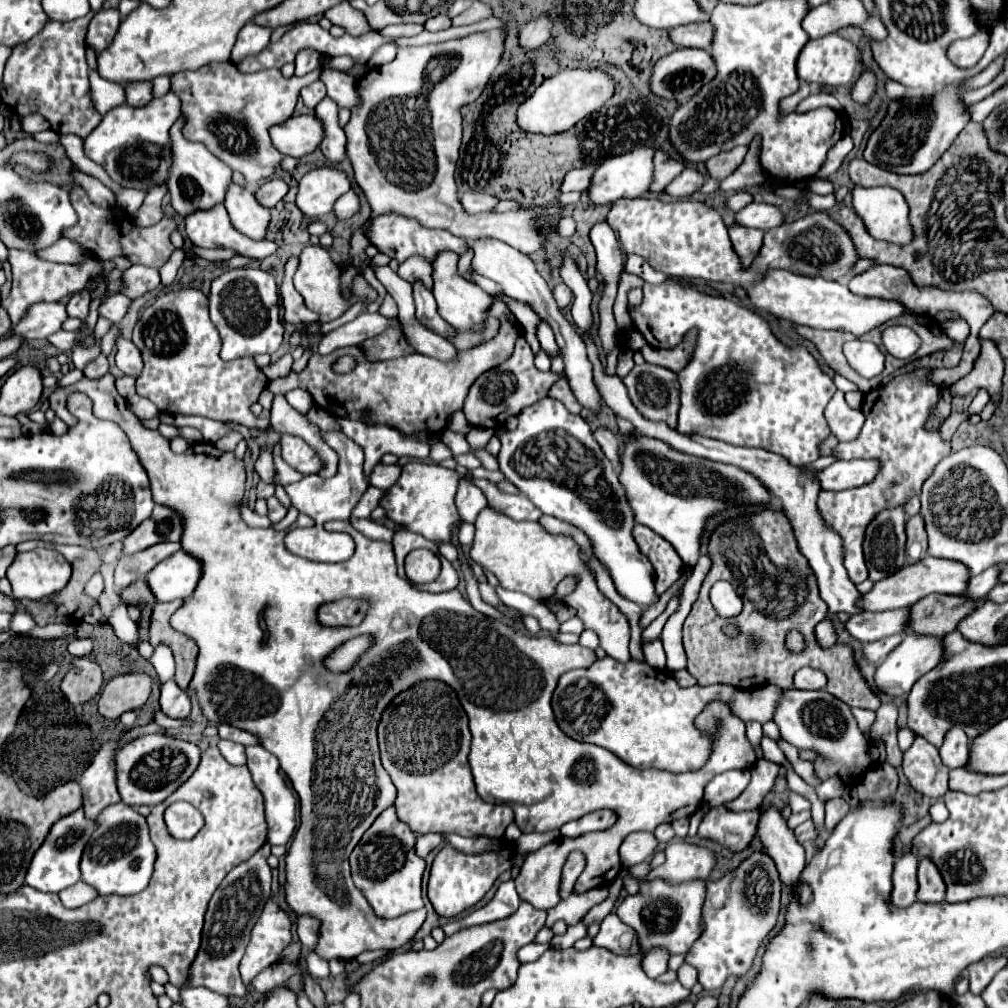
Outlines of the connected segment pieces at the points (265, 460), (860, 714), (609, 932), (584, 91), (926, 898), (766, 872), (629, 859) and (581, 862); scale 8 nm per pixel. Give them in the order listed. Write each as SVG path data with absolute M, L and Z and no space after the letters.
M264 452L255 463L255 470L259 474L261 480L265 480L267 484L271 484L271 478L273 478L273 455Z
M853 708L851 710L853 712L853 716L855 716L855 720L857 720L857 726L865 732L871 724L873 724L873 720L875 720L875 712L871 712L871 710L861 710L861 708Z
M611 912L609 916L603 918L599 934L593 938L593 944L607 948L615 954L633 956L633 954L641 952L635 930L631 926L623 924L615 912Z
M567 68L551 78L545 78L535 92L523 100L517 108L517 126L529 134L559 134L575 126L579 120L587 118L591 112L597 112L607 98L613 94L613 80L607 72L601 70L581 70Z
M929 858L919 860L917 882L919 882L919 890L917 890L919 902L943 902L945 900L945 882L937 866Z
M761 852L749 856L737 870L725 874L717 882L707 882L707 898L703 904L705 932L687 952L687 962L699 970L699 982L705 990L721 988L727 976L743 976L753 958L777 926L781 898L781 880L771 858L761 858Z
M633 832L629 834L621 848L619 848L619 854L621 854L621 864L625 868L633 866L633 864L639 864L643 862L647 856L655 854L655 848L659 846L659 842L655 840L653 832Z
M573 850L567 856L567 862L563 866L563 876L561 876L561 884L559 884L561 898L567 898L573 892L573 884L579 878L579 874L583 872L583 868L585 868L585 856L579 850L577 852Z

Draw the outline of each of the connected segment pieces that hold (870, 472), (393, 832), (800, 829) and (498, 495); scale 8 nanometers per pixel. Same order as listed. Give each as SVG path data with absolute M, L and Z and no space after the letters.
M841 460L821 470L815 478L819 480L821 490L839 492L871 482L875 472L879 472L879 464L875 464L875 460Z
M395 808L379 814L373 826L363 834L361 842L351 852L351 874L355 886L363 892L371 908L381 918L397 918L405 912L423 908L421 876L425 860L415 854L415 834L395 816Z
M807 820L807 822L803 822L803 824L799 824L799 826L795 828L795 836L797 836L797 840L803 844L803 842L807 842L807 840L811 840L811 842L817 840L819 832L817 832L813 820Z
M473 478L473 482L487 494L489 506L511 516L513 520L539 520L541 518L541 510L525 494L513 496L513 494L501 492L495 483L486 479Z

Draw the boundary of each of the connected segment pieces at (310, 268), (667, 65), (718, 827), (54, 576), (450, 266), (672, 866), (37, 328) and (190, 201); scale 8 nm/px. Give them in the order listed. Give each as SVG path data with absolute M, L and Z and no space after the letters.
M307 246L301 252L299 268L293 276L293 284L297 292L303 296L307 308L319 314L321 323L335 320L347 310L347 302L341 296L341 268L331 260L327 250L321 246Z
M677 48L667 56L661 56L651 70L651 78L647 80L649 90L663 100L675 100L675 102L687 102L699 88L715 78L715 62L705 50L699 48Z
M711 808L699 826L699 836L719 842L737 852L747 848L755 838L755 810L731 812L727 808Z
M55 550L21 552L7 578L13 586L15 600L39 600L59 592L71 578L71 564Z
M443 252L443 256L439 256L439 260L435 260L433 266L433 296L437 300L437 310L441 314L441 318L445 318L453 328L457 330L481 330L485 320L487 320L487 312L491 308L491 304L495 302L495 296L487 294L485 290L481 290L477 284L465 282L459 274L457 274L457 256L451 256L451 252Z
M673 842L667 846L665 864L653 868L647 878L639 878L639 880L665 878L671 882L683 882L683 880L707 878L715 864L717 864L717 856L713 850L685 842Z
M51 302L51 304L35 304L27 316L21 320L19 328L15 328L15 334L23 334L25 340L37 340L47 338L61 330L63 322L69 318L65 304Z
M179 118L171 128L171 140L173 140L173 166L171 166L171 178L167 182L171 192L171 206L177 214L189 216L197 210L209 210L217 204L225 202L225 194L229 190L231 182L231 168L223 164L217 156L211 156L211 152L203 144L195 144L183 138L181 134L183 118Z

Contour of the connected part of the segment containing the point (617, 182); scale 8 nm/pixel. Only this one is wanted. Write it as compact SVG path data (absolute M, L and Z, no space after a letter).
M637 146L627 154L621 156L613 156L609 160L605 160L603 164L599 164L591 176L591 184L587 188L587 194L591 198L593 204L601 206L601 204L613 204L621 198L639 198L645 196L649 192L651 186L651 176L653 176L653 148L647 146Z

